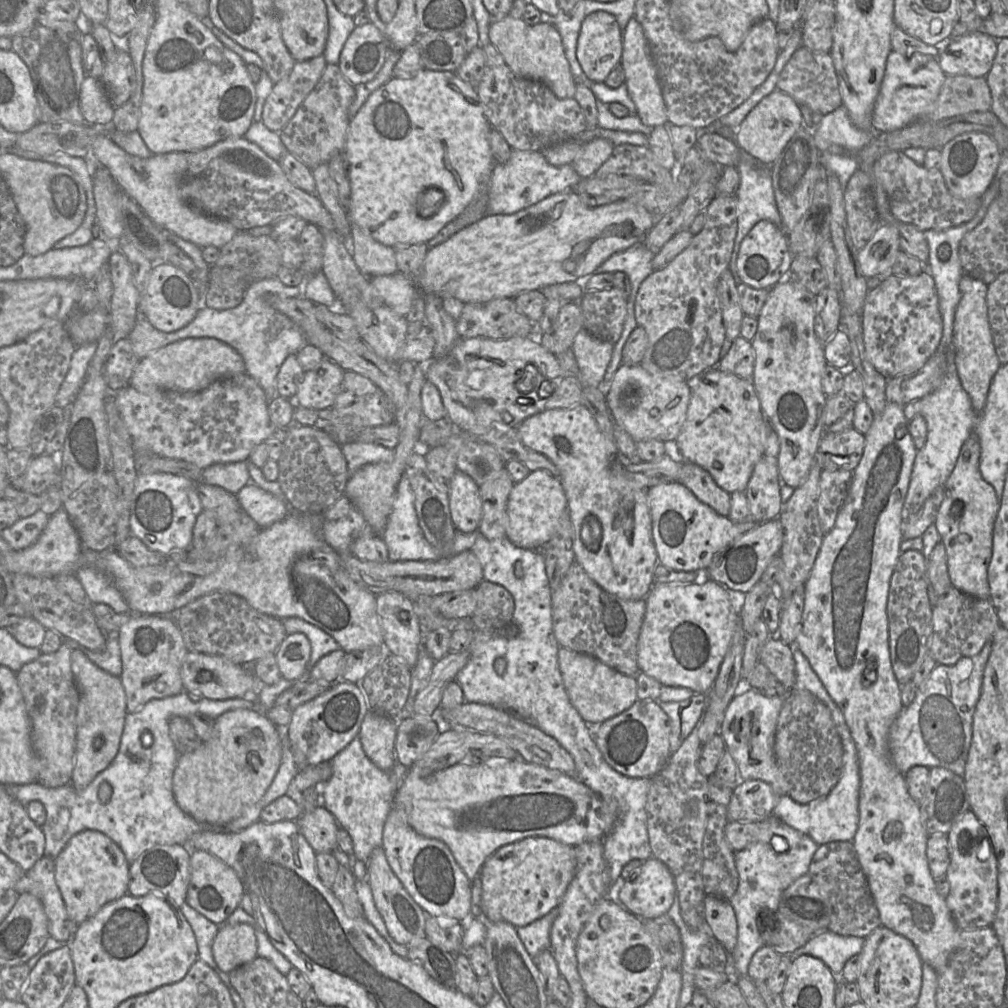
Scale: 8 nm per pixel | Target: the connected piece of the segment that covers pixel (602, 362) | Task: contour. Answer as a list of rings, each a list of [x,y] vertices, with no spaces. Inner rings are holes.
[[[582,328],[576,335],[572,350],[584,382],[598,388],[612,358],[614,344],[601,340]]]

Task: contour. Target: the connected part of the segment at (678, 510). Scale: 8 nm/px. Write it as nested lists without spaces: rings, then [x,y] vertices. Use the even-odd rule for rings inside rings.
[[[681,482],[660,483],[647,492],[658,562],[672,570],[706,572],[716,553],[757,524],[750,518],[735,523],[728,516],[719,515]]]

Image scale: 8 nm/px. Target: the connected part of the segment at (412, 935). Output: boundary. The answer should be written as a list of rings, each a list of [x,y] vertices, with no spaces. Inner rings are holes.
[[[382,846],[375,848],[365,863],[368,871],[367,881],[372,890],[375,906],[383,918],[390,936],[402,945],[408,945],[414,939],[426,937],[427,913],[414,901],[393,873],[384,848]]]

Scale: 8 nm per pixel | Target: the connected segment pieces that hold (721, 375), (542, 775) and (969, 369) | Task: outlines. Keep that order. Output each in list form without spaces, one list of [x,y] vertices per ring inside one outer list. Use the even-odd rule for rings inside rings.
[[[715,367],[702,375],[692,377],[688,383],[691,387],[691,399],[686,420],[676,438],[681,456],[685,461],[708,471],[716,484],[730,495],[734,492],[745,492],[756,463],[764,455],[766,443],[767,419],[752,381]]]
[[[485,758],[483,760],[471,760],[472,763],[460,762],[443,770],[419,770],[408,769],[394,796],[394,805],[402,805],[408,817],[408,823],[419,834],[443,841],[452,852],[456,862],[472,882],[479,875],[486,859],[501,846],[513,843],[528,837],[547,837],[569,846],[577,846],[584,842],[604,840],[612,831],[618,818],[618,804],[615,800],[605,801],[576,777],[570,777],[558,770],[553,770],[533,763],[528,763],[520,758],[514,760],[506,758]]]
[[[964,273],[959,282],[961,299],[956,308],[953,325],[954,363],[958,378],[977,414],[983,412],[992,379],[1001,363],[993,343],[988,319],[988,285]]]

